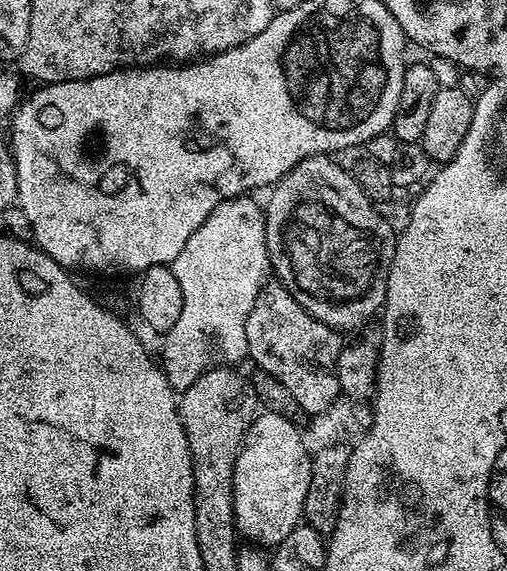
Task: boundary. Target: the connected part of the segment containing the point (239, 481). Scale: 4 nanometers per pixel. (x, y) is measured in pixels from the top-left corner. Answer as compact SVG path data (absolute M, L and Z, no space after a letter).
M267 410L257 414L246 433L234 465L232 489L236 529L248 538L245 540L249 544L275 549L290 537L295 527L301 526L312 461L300 435L301 428Z

